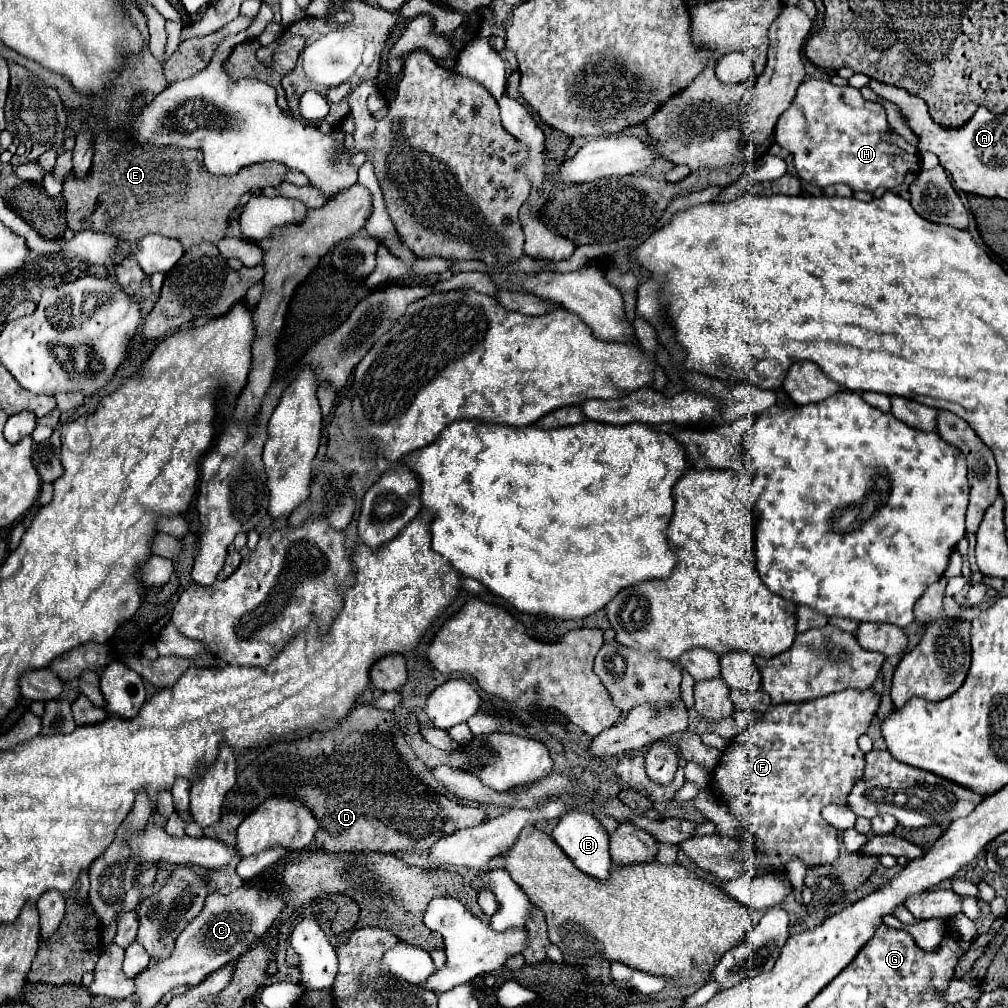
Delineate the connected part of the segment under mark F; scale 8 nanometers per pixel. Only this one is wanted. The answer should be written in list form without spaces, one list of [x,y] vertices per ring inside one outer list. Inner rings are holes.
[[[843,690],[811,702],[769,706],[761,718],[731,740],[713,776],[717,794],[745,830],[741,852],[747,858],[759,854],[769,868],[783,872],[785,862],[791,858],[801,858],[807,866],[821,866],[839,856],[841,842],[837,840],[837,830],[821,818],[821,808],[827,804],[845,804],[843,798],[851,792],[855,780],[861,778],[865,764],[857,738],[865,734],[879,702],[881,698],[873,690]]]

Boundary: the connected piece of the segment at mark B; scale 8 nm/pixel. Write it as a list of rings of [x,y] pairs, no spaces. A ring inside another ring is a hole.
[[[569,808],[559,816],[559,822],[555,824],[551,838],[559,844],[559,848],[573,860],[573,864],[583,870],[585,874],[593,878],[607,878],[611,868],[611,856],[609,856],[609,834],[601,826],[601,822],[579,808]]]

